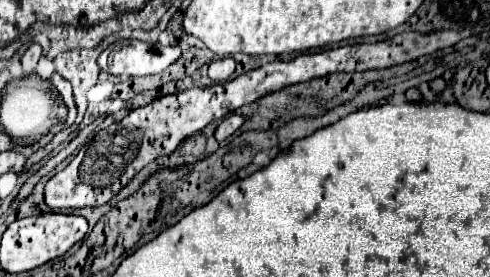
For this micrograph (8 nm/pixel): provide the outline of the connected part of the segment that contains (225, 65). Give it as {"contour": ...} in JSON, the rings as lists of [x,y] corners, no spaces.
{"contour":[[[224,57],[224,59],[218,59],[218,61],[212,61],[210,67],[208,67],[208,75],[212,81],[226,81],[230,79],[230,75],[234,73],[236,69],[236,61],[232,57]]]}

